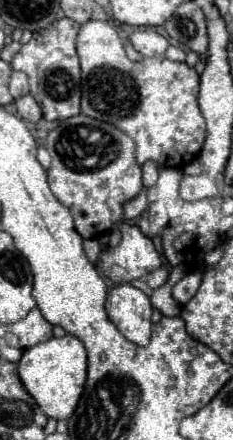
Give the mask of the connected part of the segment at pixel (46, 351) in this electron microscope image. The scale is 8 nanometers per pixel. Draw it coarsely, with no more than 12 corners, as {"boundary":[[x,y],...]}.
{"boundary":[[68,333],[26,349],[18,373],[52,419],[84,391],[86,349]]}

